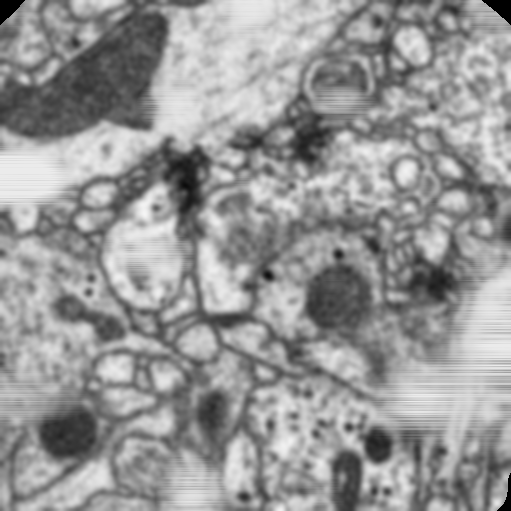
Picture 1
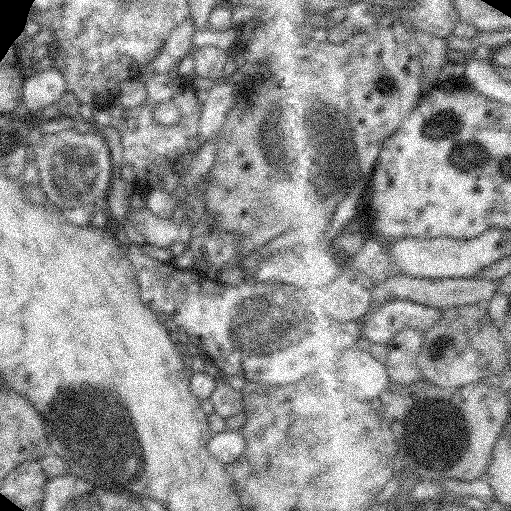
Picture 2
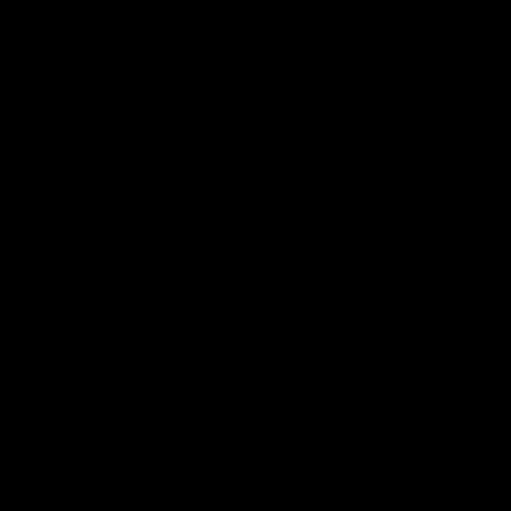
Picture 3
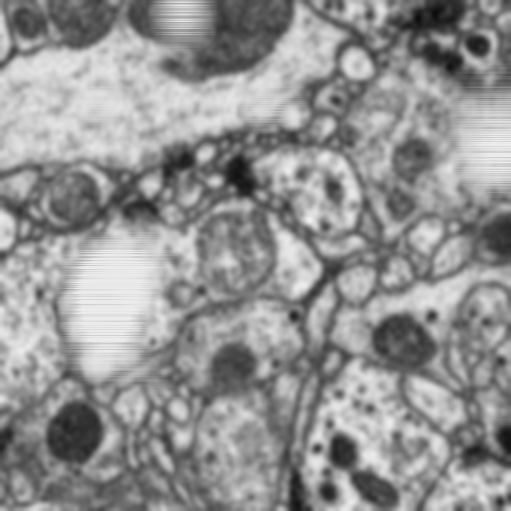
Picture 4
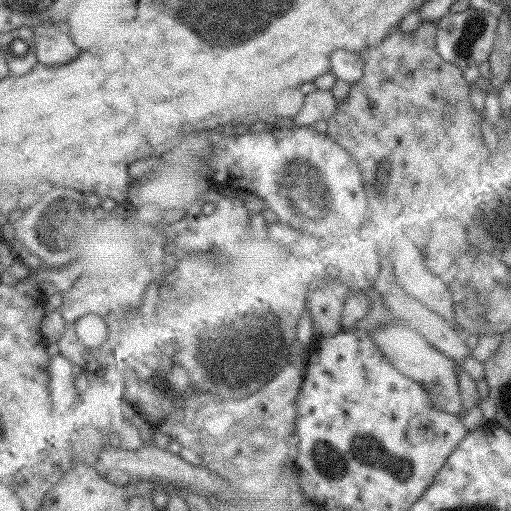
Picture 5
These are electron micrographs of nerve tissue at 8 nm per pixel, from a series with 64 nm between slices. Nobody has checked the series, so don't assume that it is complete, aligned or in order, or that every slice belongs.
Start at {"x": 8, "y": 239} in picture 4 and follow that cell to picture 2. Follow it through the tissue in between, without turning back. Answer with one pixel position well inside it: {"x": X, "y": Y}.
{"x": 42, "y": 91}

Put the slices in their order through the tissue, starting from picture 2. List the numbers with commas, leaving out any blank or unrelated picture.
2, 5, 1, 4

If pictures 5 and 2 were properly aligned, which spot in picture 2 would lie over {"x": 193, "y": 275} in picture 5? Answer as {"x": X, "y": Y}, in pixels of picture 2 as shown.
{"x": 233, "y": 189}

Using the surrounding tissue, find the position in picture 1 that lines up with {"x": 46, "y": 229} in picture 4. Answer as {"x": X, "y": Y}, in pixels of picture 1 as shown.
{"x": 382, "y": 81}

